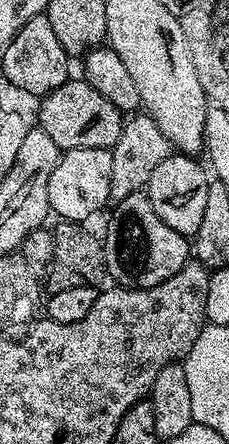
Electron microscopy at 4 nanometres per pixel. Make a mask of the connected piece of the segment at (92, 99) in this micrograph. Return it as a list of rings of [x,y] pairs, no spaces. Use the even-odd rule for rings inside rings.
[[[69,79],[58,87],[43,94],[39,128],[54,139],[60,150],[77,149],[78,147],[98,147],[111,149],[118,143],[118,137],[124,130],[125,118],[118,107],[110,103],[90,83],[83,79]]]

